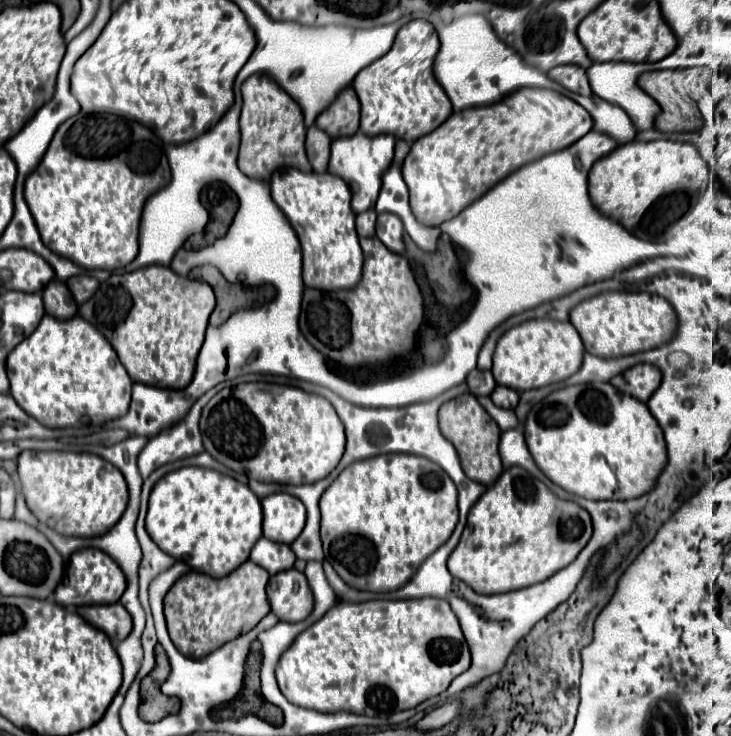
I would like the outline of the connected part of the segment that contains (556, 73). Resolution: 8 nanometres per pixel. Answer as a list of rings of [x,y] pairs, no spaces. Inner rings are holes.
[[[560,65],[548,71],[548,77],[554,79],[556,83],[560,83],[562,87],[576,91],[580,95],[592,95],[588,79],[586,79],[586,71],[578,65]]]

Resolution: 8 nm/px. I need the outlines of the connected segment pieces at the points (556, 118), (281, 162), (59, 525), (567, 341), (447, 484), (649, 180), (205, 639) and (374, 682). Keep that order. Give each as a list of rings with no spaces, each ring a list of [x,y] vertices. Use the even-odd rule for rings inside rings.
[[[518,89],[518,91],[514,91],[514,93],[508,95],[508,105],[506,103],[494,103],[494,105],[486,105],[486,107],[470,107],[470,109],[460,111],[460,113],[452,113],[438,129],[434,129],[432,133],[420,137],[418,141],[414,141],[414,145],[410,147],[410,153],[406,155],[406,159],[402,163],[402,177],[404,177],[404,181],[406,181],[408,189],[410,189],[410,207],[412,207],[412,213],[424,225],[430,225],[430,227],[440,225],[440,223],[456,217],[462,209],[466,209],[470,203],[474,203],[476,199],[480,199],[488,189],[492,189],[498,181],[502,181],[506,175],[510,175],[518,167],[530,163],[530,161],[536,161],[538,157],[544,157],[546,153],[554,153],[558,149],[570,147],[574,141],[578,141],[580,137],[584,137],[590,129],[592,129],[592,117],[588,115],[588,111],[584,111],[584,107],[580,107],[576,101],[568,99],[562,93],[556,93],[552,89]]]
[[[256,73],[248,77],[242,85],[242,115],[240,115],[240,131],[242,145],[238,155],[238,167],[244,175],[252,179],[268,181],[276,167],[296,167],[300,171],[312,171],[306,151],[306,125],[304,115],[298,103],[266,73]]]
[[[22,451],[18,455],[20,489],[30,511],[60,535],[104,535],[124,513],[128,503],[122,473],[94,453],[72,451]]]
[[[532,319],[508,329],[498,339],[498,345],[494,349],[492,373],[498,385],[512,387],[516,391],[528,391],[568,379],[580,369],[582,355],[582,339],[570,321]]]
[[[408,453],[378,455],[348,465],[320,497],[320,513],[324,559],[350,587],[388,593],[400,589],[420,563],[448,541],[458,523],[458,491],[446,471],[426,457]]]
[[[630,141],[620,147],[616,147],[612,153],[606,157],[598,159],[588,175],[588,191],[594,207],[610,217],[622,223],[630,233],[634,233],[640,239],[646,241],[664,241],[668,235],[668,229],[672,223],[676,223],[688,209],[692,209],[702,193],[706,193],[710,185],[710,167],[708,163],[700,157],[698,147],[692,143],[680,143],[680,141]]]
[[[244,561],[222,579],[198,571],[182,575],[164,597],[168,633],[176,649],[186,657],[204,657],[234,637],[248,633],[266,613],[270,613],[270,603],[266,599],[268,577],[270,575],[252,561]]]
[[[422,597],[404,601],[336,603],[320,621],[304,629],[276,665],[276,679],[282,695],[290,703],[322,713],[352,711],[368,717],[388,717],[396,711],[412,709],[422,701],[440,695],[450,681],[470,667],[468,643],[448,601]]]

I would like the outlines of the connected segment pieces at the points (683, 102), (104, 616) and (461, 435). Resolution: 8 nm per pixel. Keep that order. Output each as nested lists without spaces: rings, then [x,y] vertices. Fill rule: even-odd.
[[[674,69],[674,71],[648,71],[648,73],[642,73],[638,77],[640,89],[644,89],[652,99],[656,99],[660,109],[662,109],[660,115],[656,117],[656,121],[654,121],[654,127],[658,131],[664,131],[664,133],[698,131],[704,125],[704,117],[698,109],[698,103],[694,99],[690,99],[690,95],[684,87],[686,75],[688,75],[686,69]]]
[[[110,603],[110,605],[84,605],[78,607],[80,617],[84,617],[88,623],[104,631],[112,643],[120,643],[122,639],[128,637],[132,631],[132,619],[128,611],[120,603]]]
[[[464,393],[448,403],[444,403],[440,407],[438,413],[438,421],[440,421],[440,431],[442,435],[454,443],[458,455],[460,455],[460,463],[464,473],[472,479],[472,481],[480,481],[482,485],[492,485],[500,473],[502,473],[502,461],[500,461],[500,453],[498,453],[498,443],[500,443],[500,427],[496,425],[496,421],[484,411],[484,407],[476,401],[476,397],[472,393]]]

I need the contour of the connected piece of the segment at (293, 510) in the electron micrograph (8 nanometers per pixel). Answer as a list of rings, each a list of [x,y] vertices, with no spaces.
[[[272,493],[262,499],[262,531],[276,543],[292,543],[304,529],[306,509],[300,499],[288,493]]]

